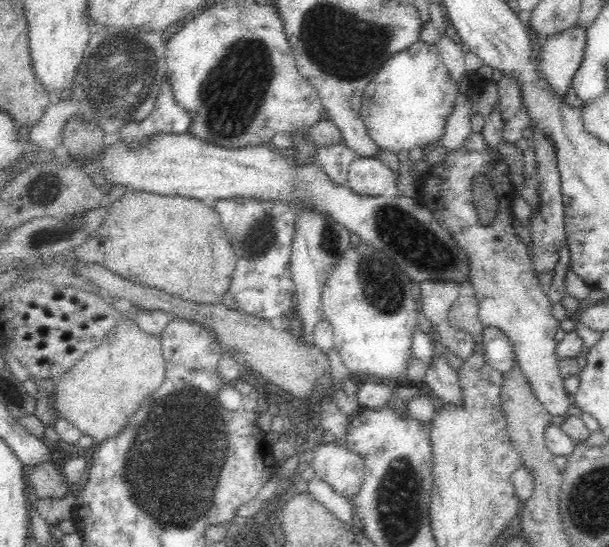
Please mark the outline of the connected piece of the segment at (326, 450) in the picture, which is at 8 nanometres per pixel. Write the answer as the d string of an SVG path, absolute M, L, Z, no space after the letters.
M329 442L312 446L312 468L349 502L358 493L364 477L363 455L347 450L343 444Z

